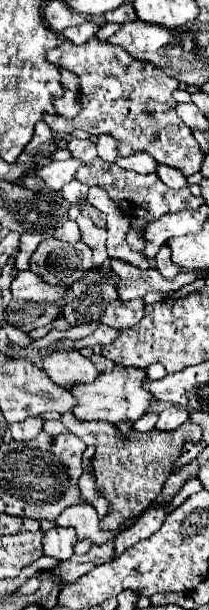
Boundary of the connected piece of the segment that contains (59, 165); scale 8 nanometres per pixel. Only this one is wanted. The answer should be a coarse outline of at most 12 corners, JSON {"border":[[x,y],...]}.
{"border":[[70,157],[38,169],[48,189],[60,191],[82,161]]}

